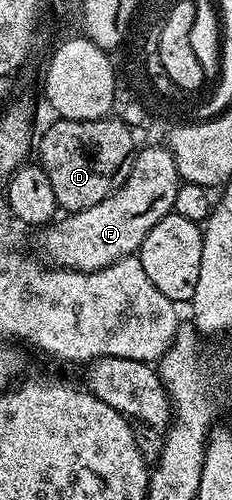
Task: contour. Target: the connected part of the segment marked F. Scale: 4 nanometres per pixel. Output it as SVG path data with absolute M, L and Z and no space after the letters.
M169 146L146 147L143 151L141 148L120 189L104 197L104 201L67 214L62 217L66 219L59 218L45 228L46 236L42 239L45 262L67 267L70 271L99 271L116 261L131 258L144 245L144 237L152 233L153 227L173 212L179 182L176 161Z

